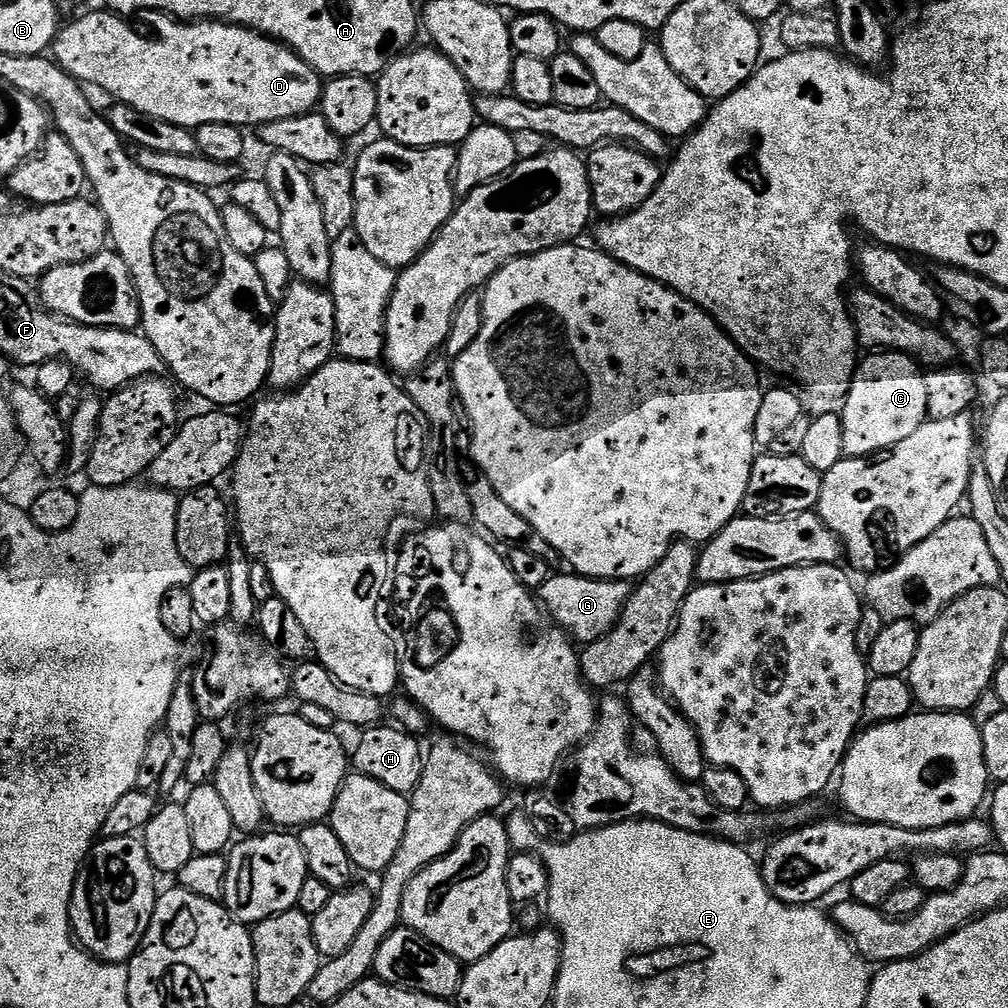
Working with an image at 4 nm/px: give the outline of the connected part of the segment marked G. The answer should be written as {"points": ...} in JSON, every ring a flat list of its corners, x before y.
{"points":[[564,570,561,576,560,573,552,575,538,589,538,600,546,609,547,615,577,645,587,646,598,642,615,627,633,591,633,585,627,580,593,580,590,576]]}

